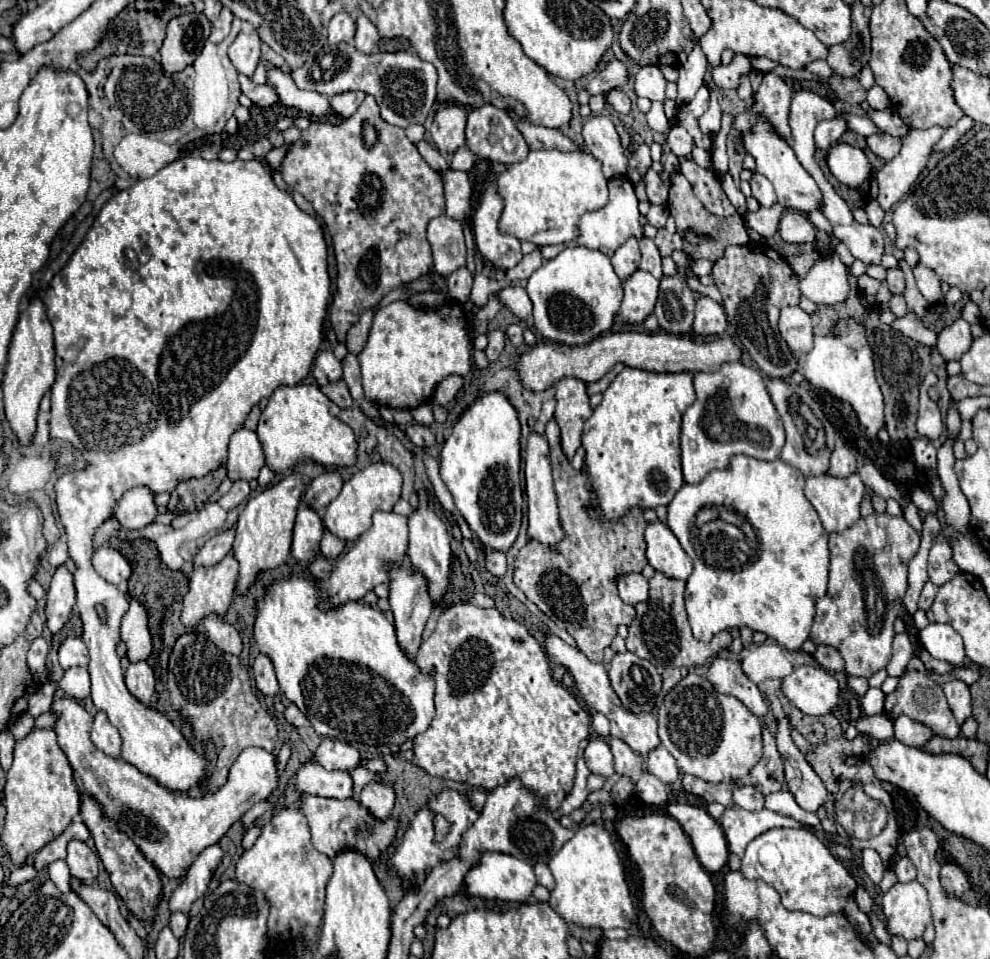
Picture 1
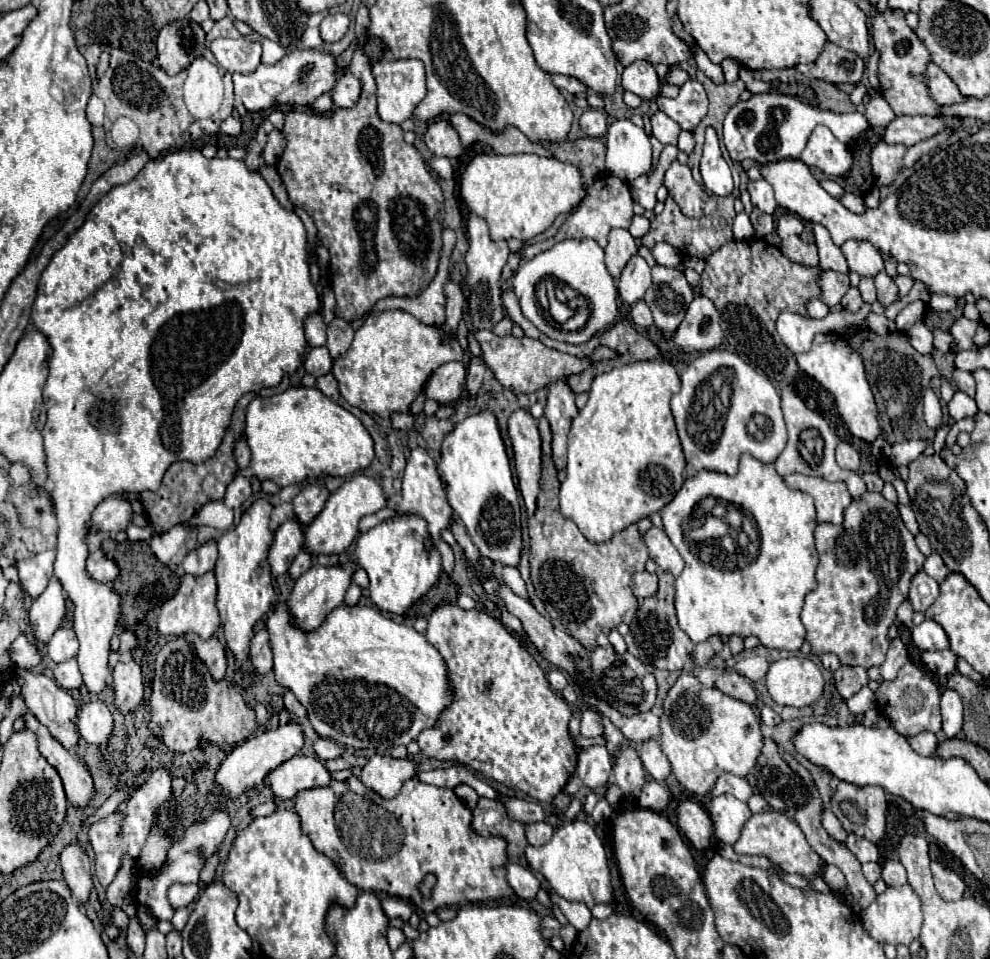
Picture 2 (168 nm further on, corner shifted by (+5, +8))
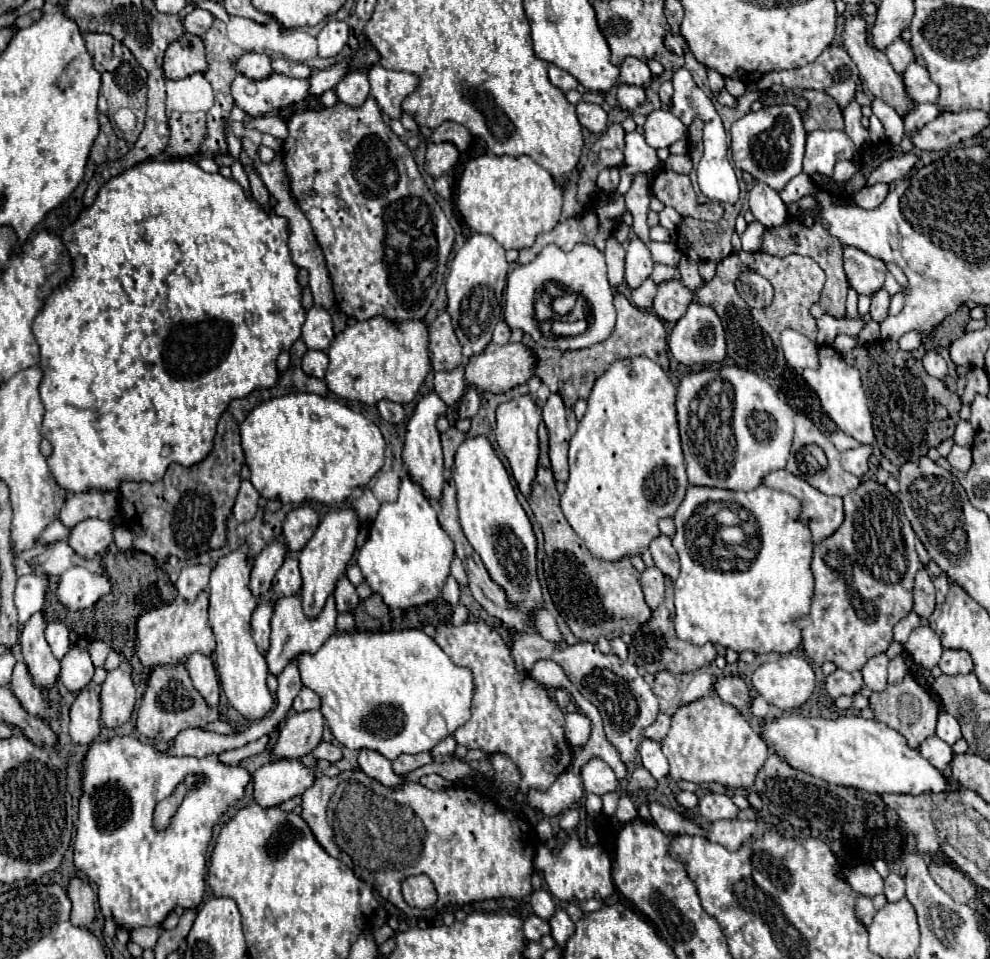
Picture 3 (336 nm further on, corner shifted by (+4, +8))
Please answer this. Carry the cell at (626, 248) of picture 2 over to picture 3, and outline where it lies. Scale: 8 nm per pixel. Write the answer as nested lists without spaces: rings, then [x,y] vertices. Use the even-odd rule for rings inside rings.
[[[608,237],[604,257],[608,265],[608,281],[612,287],[618,287],[624,281],[624,255],[624,245],[618,243],[614,237]]]

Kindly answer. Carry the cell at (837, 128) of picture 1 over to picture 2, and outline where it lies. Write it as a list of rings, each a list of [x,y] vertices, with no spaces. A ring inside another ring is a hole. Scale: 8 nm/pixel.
[[[817,125],[801,153],[807,165],[819,167],[827,175],[843,175],[851,167],[851,151],[825,125]]]

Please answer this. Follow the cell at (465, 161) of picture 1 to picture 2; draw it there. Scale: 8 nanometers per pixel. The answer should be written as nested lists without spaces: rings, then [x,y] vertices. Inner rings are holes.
[[[435,157],[431,159],[431,167],[445,179],[454,179],[456,177],[455,169],[451,165],[451,159],[449,157]]]

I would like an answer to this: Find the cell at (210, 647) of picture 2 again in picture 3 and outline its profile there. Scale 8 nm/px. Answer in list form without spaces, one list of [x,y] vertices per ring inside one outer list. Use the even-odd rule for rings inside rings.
[[[194,653],[194,657],[188,659],[188,675],[192,679],[194,689],[198,689],[204,701],[210,707],[218,707],[220,687],[218,687],[218,677],[212,657],[202,657],[202,653]]]

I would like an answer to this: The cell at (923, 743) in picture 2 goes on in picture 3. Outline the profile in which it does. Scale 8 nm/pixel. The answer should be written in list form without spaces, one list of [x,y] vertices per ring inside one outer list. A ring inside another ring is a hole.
[[[928,737],[922,745],[920,745],[920,755],[930,761],[938,771],[946,771],[954,753],[952,753],[952,747],[946,745],[942,739],[938,737]]]

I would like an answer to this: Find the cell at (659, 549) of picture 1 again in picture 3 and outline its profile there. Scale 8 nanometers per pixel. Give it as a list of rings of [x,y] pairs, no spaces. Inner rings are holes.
[[[664,535],[656,537],[650,543],[650,551],[652,551],[652,559],[654,559],[656,567],[666,577],[670,577],[672,581],[676,581],[678,579],[678,573],[680,573],[680,561],[678,561],[678,553],[672,547],[670,537],[664,537]]]

